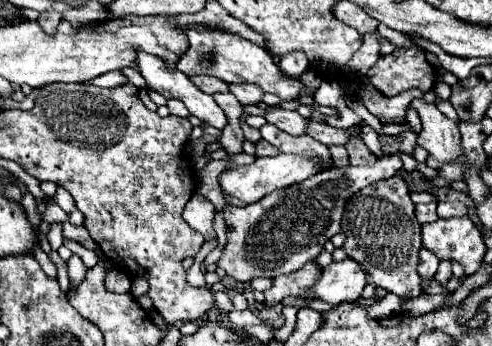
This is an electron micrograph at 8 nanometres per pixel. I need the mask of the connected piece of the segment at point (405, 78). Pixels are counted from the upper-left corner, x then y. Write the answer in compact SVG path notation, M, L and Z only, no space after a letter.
M419 46L395 48L387 56L381 54L375 66L369 68L367 76L371 84L387 98L411 88L429 92L437 80L437 72L433 74L433 66L427 62Z

